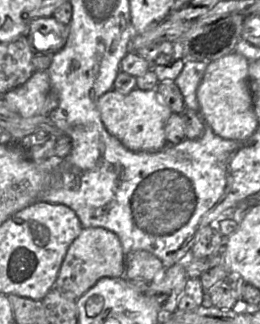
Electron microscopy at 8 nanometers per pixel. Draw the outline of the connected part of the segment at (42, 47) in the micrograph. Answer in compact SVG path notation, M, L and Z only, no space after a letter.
M54 16L36 17L29 24L29 41L38 54L58 52L65 46L68 34L69 26L58 22Z

